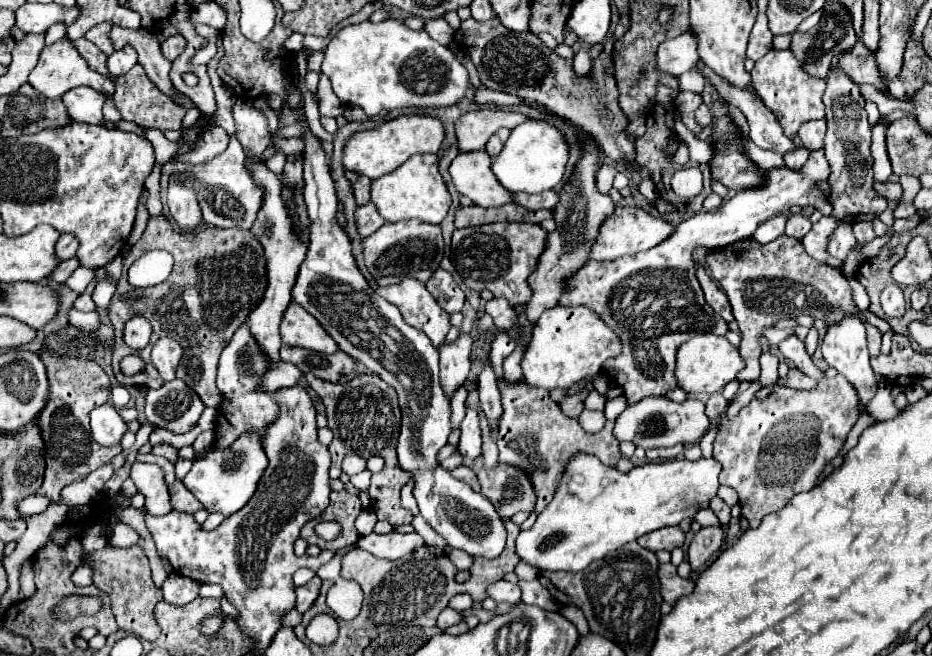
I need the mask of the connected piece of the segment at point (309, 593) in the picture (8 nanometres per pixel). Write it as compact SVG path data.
M316 575L316 577L314 577L312 581L308 581L304 587L296 589L296 611L306 613L306 611L314 605L316 597L320 595L320 585L322 585L322 579Z

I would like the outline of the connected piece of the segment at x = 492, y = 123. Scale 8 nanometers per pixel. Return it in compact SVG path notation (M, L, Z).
M484 109L484 111L470 111L462 115L456 123L456 139L458 139L458 149L460 151L478 151L484 149L486 141L490 139L492 133L496 133L502 127L514 129L526 121L524 115L520 113L506 113L500 109Z

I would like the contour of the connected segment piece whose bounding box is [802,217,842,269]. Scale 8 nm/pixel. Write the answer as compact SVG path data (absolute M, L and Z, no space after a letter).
M822 217L816 225L812 225L812 229L804 235L802 245L806 249L808 255L812 255L814 259L820 259L822 263L834 263L834 267L842 269L842 261L840 259L832 259L826 251L826 243L832 235L832 231L836 229L836 219L834 217Z

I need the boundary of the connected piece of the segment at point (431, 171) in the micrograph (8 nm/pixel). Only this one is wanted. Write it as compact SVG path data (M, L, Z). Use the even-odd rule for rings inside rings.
M414 155L404 163L404 167L398 167L396 171L374 179L370 185L370 201L376 205L378 213L390 221L402 221L402 219L420 219L424 223L440 223L448 209L450 209L450 195L446 191L446 185L438 173L438 157L436 155Z

